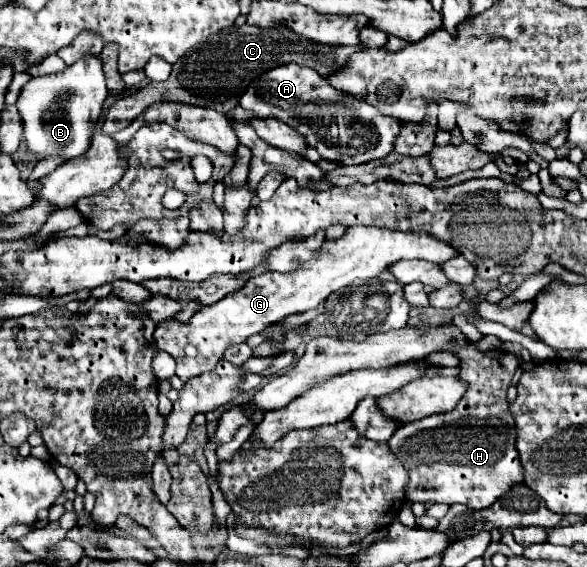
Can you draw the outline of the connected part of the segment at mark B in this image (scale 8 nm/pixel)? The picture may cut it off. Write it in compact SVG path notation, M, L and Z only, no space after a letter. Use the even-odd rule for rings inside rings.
M85 53L75 65L63 73L33 77L17 99L17 107L25 125L25 143L37 155L37 159L63 155L75 159L89 149L91 129L99 119L101 105L107 97L105 73L99 55Z

